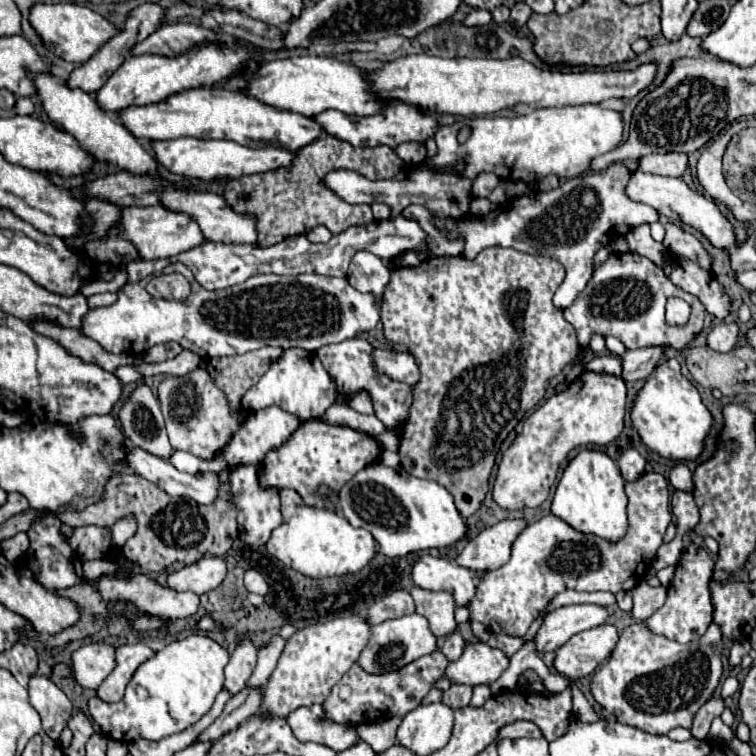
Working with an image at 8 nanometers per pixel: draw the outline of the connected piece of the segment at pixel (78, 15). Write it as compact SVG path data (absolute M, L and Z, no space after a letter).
M38 3L30 11L30 23L36 29L36 33L42 37L42 43L48 51L76 65L86 63L120 29L100 13L90 11L88 7L76 3Z

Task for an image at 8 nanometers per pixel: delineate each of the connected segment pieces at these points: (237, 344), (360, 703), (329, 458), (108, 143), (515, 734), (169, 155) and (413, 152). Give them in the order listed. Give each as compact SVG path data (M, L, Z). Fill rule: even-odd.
M182 263L168 265L163 274L174 271L182 273L192 285L192 293L186 301L150 297L146 293L146 283L156 274L150 275L122 287L114 305L88 311L82 333L98 341L110 353L138 355L158 343L176 341L204 361L210 361L214 357L242 355L264 345L318 351L322 345L342 343L372 331L380 323L380 311L374 297L352 289L346 279L324 275L256 275L222 291L206 291Z
M440 649L386 675L368 675L360 669L358 663L354 663L352 669L332 687L332 693L324 701L326 717L336 723L346 723L352 727L366 721L376 721L380 717L392 717L392 715L402 717L420 705L420 701L430 691L434 681L444 675L446 665L448 661L446 657L442 657Z
M308 419L304 423L300 423L300 427L288 437L288 441L284 441L278 449L270 449L270 453L266 453L266 461L262 461L260 465L260 485L270 489L274 487L276 491L282 489L294 489L302 501L310 507L316 509L336 509L338 507L338 489L342 489L342 485L346 485L346 481L350 481L350 477L354 477L354 473L366 469L368 465L374 465L380 459L382 453L382 445L368 433L350 429L350 427L342 427L342 425L332 425L324 419ZM326 485L330 489L328 497L322 497L318 493L318 487Z
M32 75L38 97L42 99L42 105L50 117L52 123L60 125L64 131L74 135L84 149L88 149L98 161L110 161L116 163L120 169L132 171L134 175L154 175L156 163L146 153L146 149L138 143L138 139L116 119L112 119L110 113L102 111L96 103L96 99L82 89L68 89L64 83L60 83L54 75Z
M514 721L498 731L498 739L520 739L520 737L542 737L542 733L530 721Z
M180 137L180 139L170 139L170 141L156 141L154 143L154 153L156 161L164 165L168 171L174 175L190 177L190 179L200 179L200 181L212 181L216 177L244 177L252 173L266 173L274 171L278 167L290 167L294 161L294 153L286 151L282 147L274 145L264 145L258 149L238 145L234 141L212 141L212 139L196 139L196 137Z
M402 143L396 147L396 155L408 165L420 165L426 161L426 147L422 143Z

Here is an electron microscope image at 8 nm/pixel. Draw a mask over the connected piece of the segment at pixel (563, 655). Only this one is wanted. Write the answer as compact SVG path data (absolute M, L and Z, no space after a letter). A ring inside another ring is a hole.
M600 625L582 633L576 633L566 645L556 651L554 669L566 675L572 683L590 675L614 649L618 631L612 625Z

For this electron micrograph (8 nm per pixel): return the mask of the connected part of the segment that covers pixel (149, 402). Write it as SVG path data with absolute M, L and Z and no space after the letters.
M140 385L132 395L130 399L126 401L126 405L122 407L120 411L120 423L122 423L122 429L124 433L128 435L130 443L134 447L140 447L140 449L146 449L148 453L156 455L156 457L162 457L162 459L170 459L174 449L166 437L166 427L164 427L164 417L160 413L160 405L158 405L158 399L154 397L154 393L150 391L148 385Z

